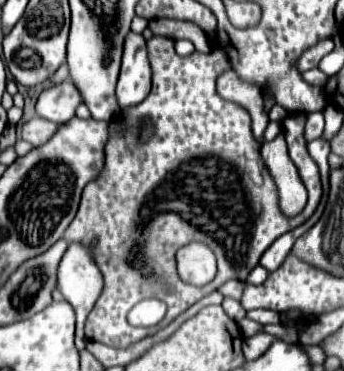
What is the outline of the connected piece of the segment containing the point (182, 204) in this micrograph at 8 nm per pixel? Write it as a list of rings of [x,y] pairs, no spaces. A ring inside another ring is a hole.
[[[153,36],[148,40],[148,56],[152,64],[152,90],[144,98],[144,102],[132,108],[122,108],[120,116],[114,122],[110,122],[108,144],[104,148],[106,166],[98,176],[98,180],[90,182],[84,188],[78,214],[72,220],[70,228],[64,232],[64,240],[68,242],[90,244],[92,240],[96,240],[94,258],[104,276],[104,290],[86,318],[86,338],[116,348],[128,348],[130,344],[146,336],[152,336],[160,328],[168,326],[178,314],[182,314],[194,302],[218,290],[226,280],[238,278],[246,282],[246,276],[258,264],[264,250],[284,232],[304,224],[314,214],[316,206],[322,200],[322,182],[318,166],[306,150],[306,138],[304,138],[306,114],[290,114],[288,118],[284,118],[284,134],[290,158],[294,160],[300,178],[304,180],[304,186],[308,190],[306,208],[298,216],[288,218],[280,216],[280,204],[276,204],[274,180],[264,160],[260,160],[260,144],[256,144],[257,141],[252,134],[252,120],[248,110],[235,103],[224,102],[224,98],[216,92],[216,78],[232,68],[228,64],[225,51],[216,49],[208,54],[192,52],[190,56],[178,56],[172,44],[174,40],[161,36]],[[144,116],[152,118],[154,136],[142,144],[136,142],[136,124]],[[194,240],[206,242],[218,258],[216,278],[202,288],[184,284],[176,272],[176,260],[174,260],[176,250]],[[146,298],[158,298],[166,302],[168,304],[166,318],[152,328],[134,328],[128,324],[126,314],[134,304]]]

